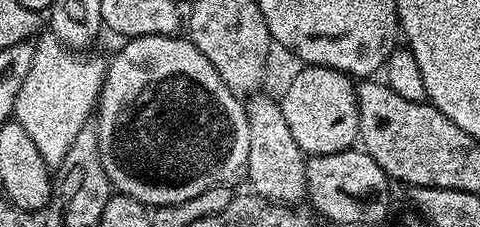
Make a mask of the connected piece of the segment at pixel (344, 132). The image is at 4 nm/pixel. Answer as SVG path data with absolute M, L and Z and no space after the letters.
M303 65L283 91L281 106L289 133L302 149L304 156L341 153L352 150L359 138L359 106L352 76L332 67Z

